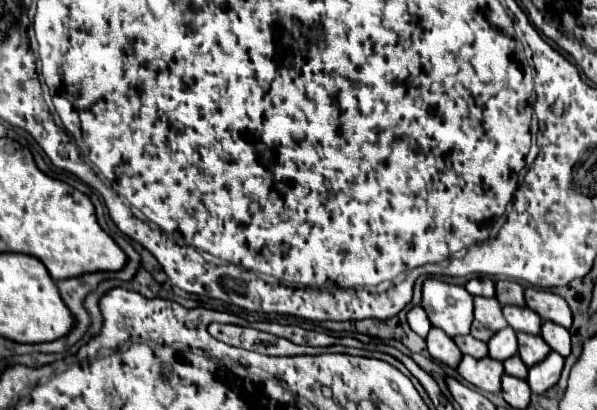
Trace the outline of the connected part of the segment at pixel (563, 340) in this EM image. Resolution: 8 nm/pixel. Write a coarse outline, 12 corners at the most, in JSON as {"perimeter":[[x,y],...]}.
{"perimeter":[[544,322],[540,336],[560,356],[570,354],[570,332]]}

